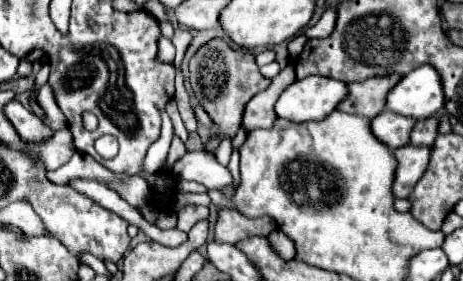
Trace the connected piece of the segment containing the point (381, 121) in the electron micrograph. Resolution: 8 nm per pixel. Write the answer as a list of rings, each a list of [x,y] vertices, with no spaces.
[[[380,112],[376,118],[370,120],[372,134],[390,150],[396,150],[408,142],[412,126],[414,126],[412,118],[398,116],[394,112]]]

